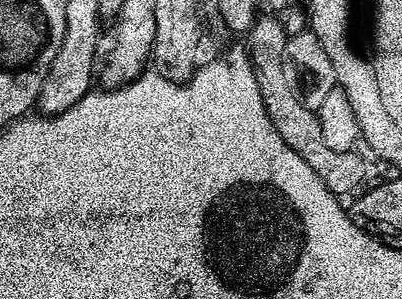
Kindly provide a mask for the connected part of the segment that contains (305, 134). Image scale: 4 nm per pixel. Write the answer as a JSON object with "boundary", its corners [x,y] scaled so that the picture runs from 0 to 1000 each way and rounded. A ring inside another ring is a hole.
{"boundary":[[[634,74],[612,117],[617,134],[612,201],[627,224],[629,258],[652,318],[652,344],[662,358],[662,385],[672,385],[672,411],[682,418],[692,452],[701,452],[706,475],[774,559],[781,585],[791,585],[791,599],[801,599],[813,632],[823,645],[856,652],[866,632],[866,602],[886,579],[886,512],[826,505],[811,492],[789,381],[756,348],[739,301],[736,311],[726,301],[726,284],[706,247],[706,231],[711,234],[706,161],[719,130],[716,110],[704,100],[699,74],[682,74],[679,90],[649,77]]]}

